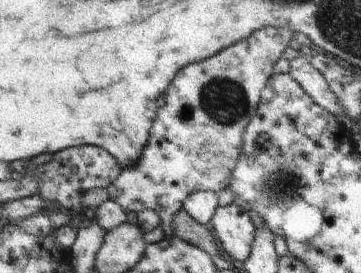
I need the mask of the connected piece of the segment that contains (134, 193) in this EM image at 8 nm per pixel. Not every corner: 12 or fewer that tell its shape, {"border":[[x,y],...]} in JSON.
{"border":[[262,28],[176,72],[138,162],[106,188],[154,210],[220,192],[292,40]]}

